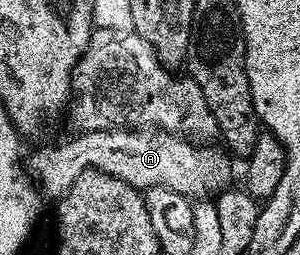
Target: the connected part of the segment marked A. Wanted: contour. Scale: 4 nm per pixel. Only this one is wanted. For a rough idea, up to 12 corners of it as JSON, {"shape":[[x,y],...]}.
{"shape":[[106,129],[37,150],[26,168],[58,199],[86,169],[140,191],[206,198],[221,154],[166,131]]}

